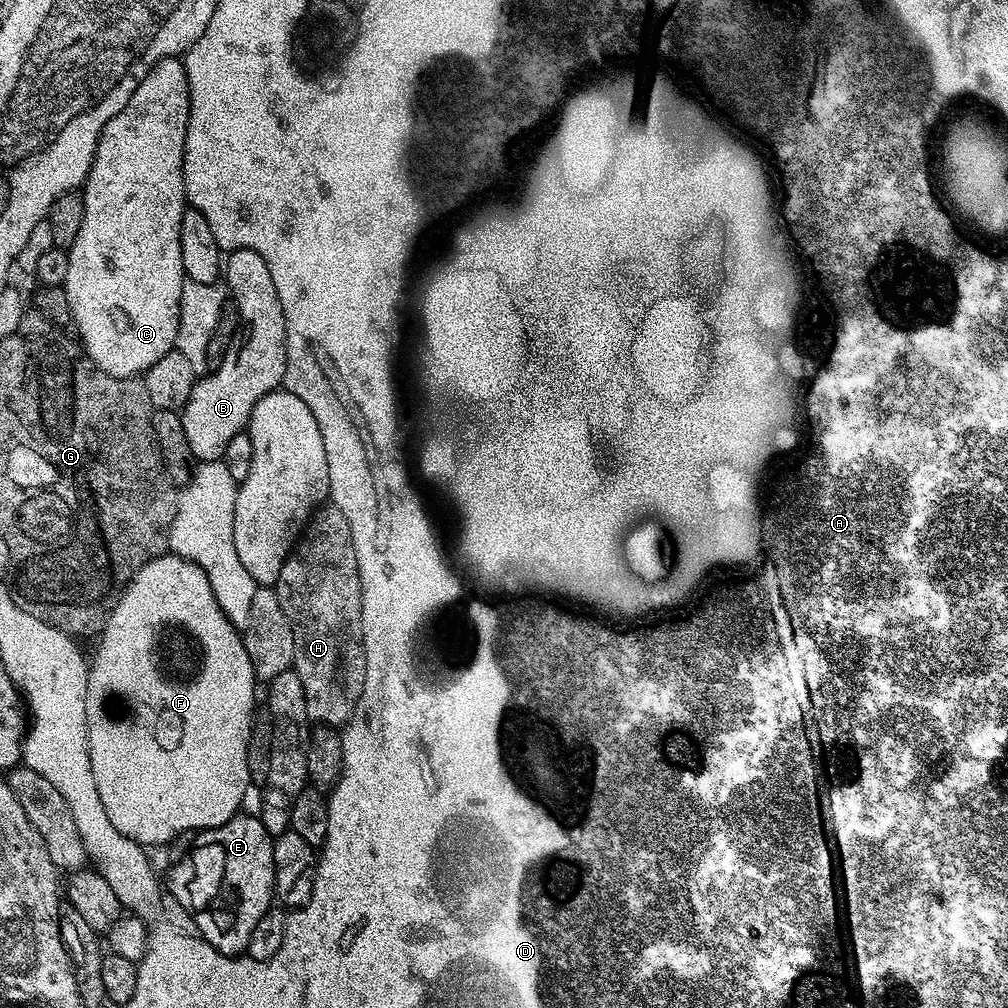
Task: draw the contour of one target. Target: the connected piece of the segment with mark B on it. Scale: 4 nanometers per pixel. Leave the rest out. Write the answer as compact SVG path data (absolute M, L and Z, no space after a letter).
M233 248L227 253L226 263L222 268L222 276L230 289L231 299L240 313L238 335L228 348L226 358L217 368L197 379L190 390L190 398L185 402L180 417L182 430L186 430L186 442L190 442L190 450L197 461L221 459L226 450L226 442L234 438L234 434L245 431L248 419L258 401L266 394L277 391L284 383L286 374L286 318L282 314L282 302L278 302L278 290L274 290L274 278L270 278L270 266L262 262L262 254L254 254L249 248Z

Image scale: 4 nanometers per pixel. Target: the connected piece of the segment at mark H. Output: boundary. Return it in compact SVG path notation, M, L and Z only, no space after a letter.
M324 506L309 519L274 587L294 634L294 671L306 690L309 721L320 726L347 724L364 689L366 654L358 562L352 528L342 510Z

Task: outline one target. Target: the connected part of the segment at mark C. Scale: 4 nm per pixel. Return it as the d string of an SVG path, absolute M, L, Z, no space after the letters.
M171 56L165 60L159 60L152 67L150 74L142 78L138 90L126 102L126 106L102 130L96 147L96 157L88 171L82 185L84 197L84 213L82 214L82 230L78 230L78 238L74 238L74 246L67 249L70 258L70 270L66 270L66 282L62 285L72 311L70 320L76 323L75 335L79 343L84 345L84 351L106 374L111 376L139 377L148 371L158 358L173 351L176 347L176 335L178 334L178 318L180 317L180 299L182 298L182 286L185 282L184 267L182 266L182 242L180 231L182 230L182 218L186 211L186 193L184 191L184 147L186 146L186 126L190 118L190 90L188 89L188 75L184 69L183 59Z

